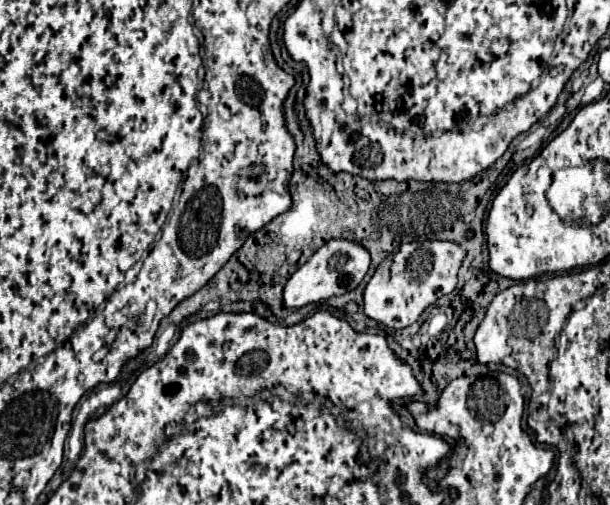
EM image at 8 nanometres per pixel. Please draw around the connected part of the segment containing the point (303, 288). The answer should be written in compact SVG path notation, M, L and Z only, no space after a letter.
M332 239L324 247L320 247L300 269L296 269L296 273L292 273L292 277L284 287L284 307L294 309L326 301L336 295L344 295L360 285L360 281L368 273L368 267L370 267L370 253L362 245L356 245L354 241Z

